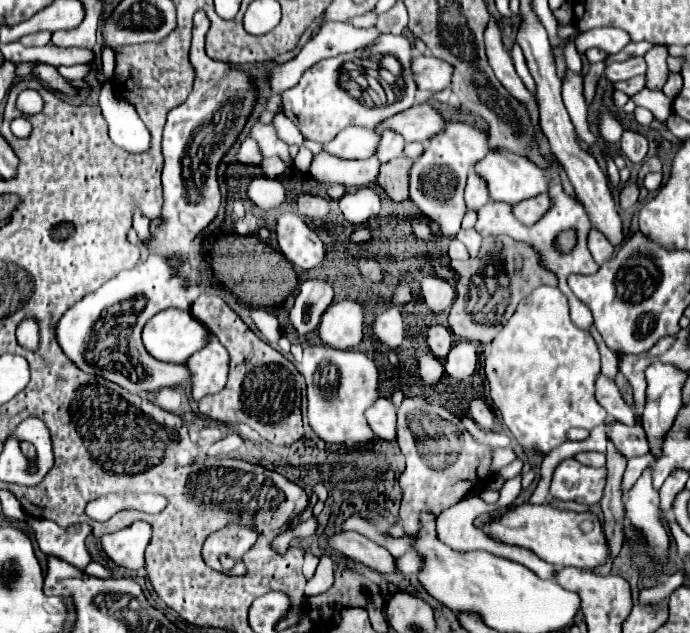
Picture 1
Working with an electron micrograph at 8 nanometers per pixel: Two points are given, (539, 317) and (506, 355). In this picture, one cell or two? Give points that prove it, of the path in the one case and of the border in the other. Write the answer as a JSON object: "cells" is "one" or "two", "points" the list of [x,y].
{"cells":"one","points":[[513,356]]}

